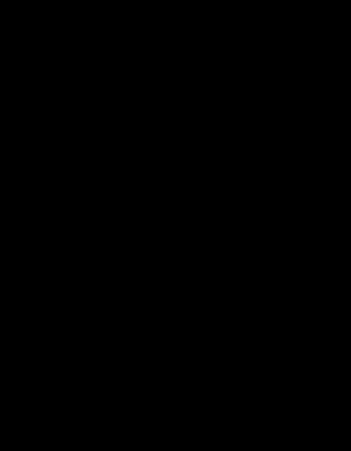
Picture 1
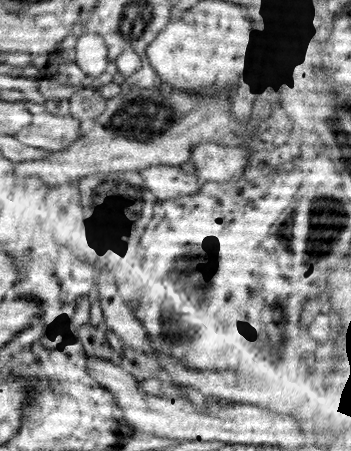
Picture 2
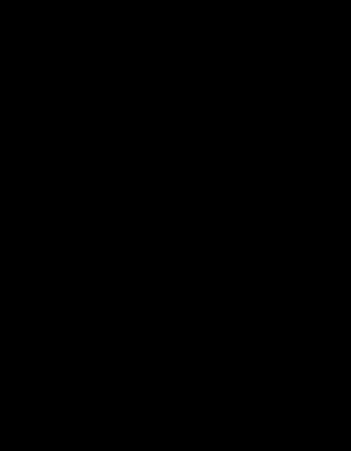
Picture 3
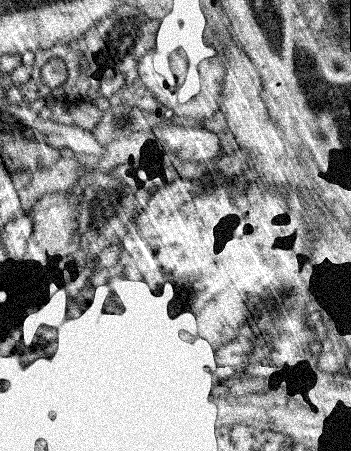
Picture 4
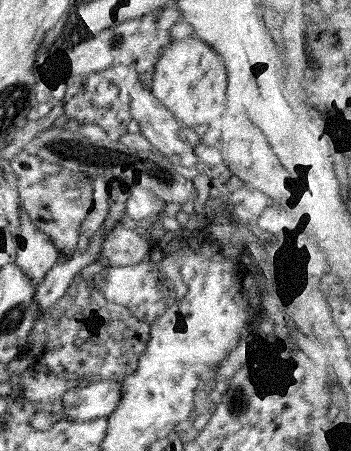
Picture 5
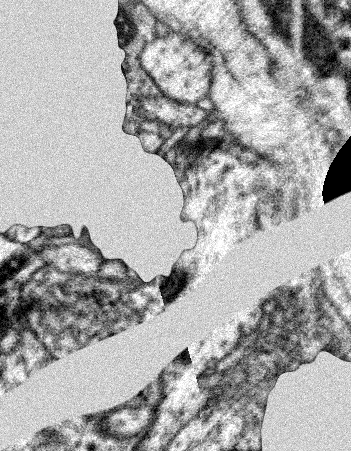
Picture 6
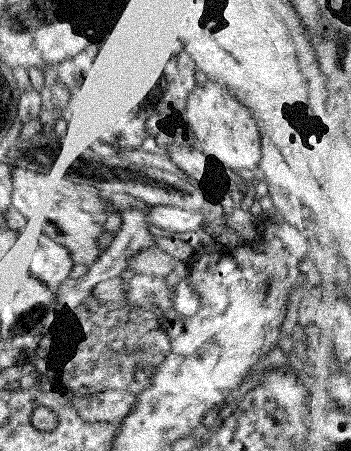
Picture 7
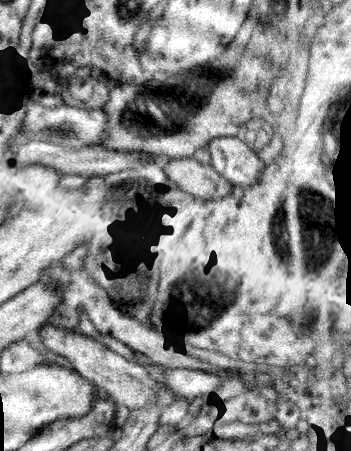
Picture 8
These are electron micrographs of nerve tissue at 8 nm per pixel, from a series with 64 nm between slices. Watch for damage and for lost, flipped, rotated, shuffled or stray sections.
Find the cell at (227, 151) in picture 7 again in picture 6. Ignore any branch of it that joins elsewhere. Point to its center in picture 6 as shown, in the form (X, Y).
(182, 71)

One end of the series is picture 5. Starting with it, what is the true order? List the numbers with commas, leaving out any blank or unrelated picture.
5, 7, 6, 4, 2, 8

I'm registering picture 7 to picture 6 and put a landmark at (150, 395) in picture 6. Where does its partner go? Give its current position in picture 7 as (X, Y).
(147, 384)

